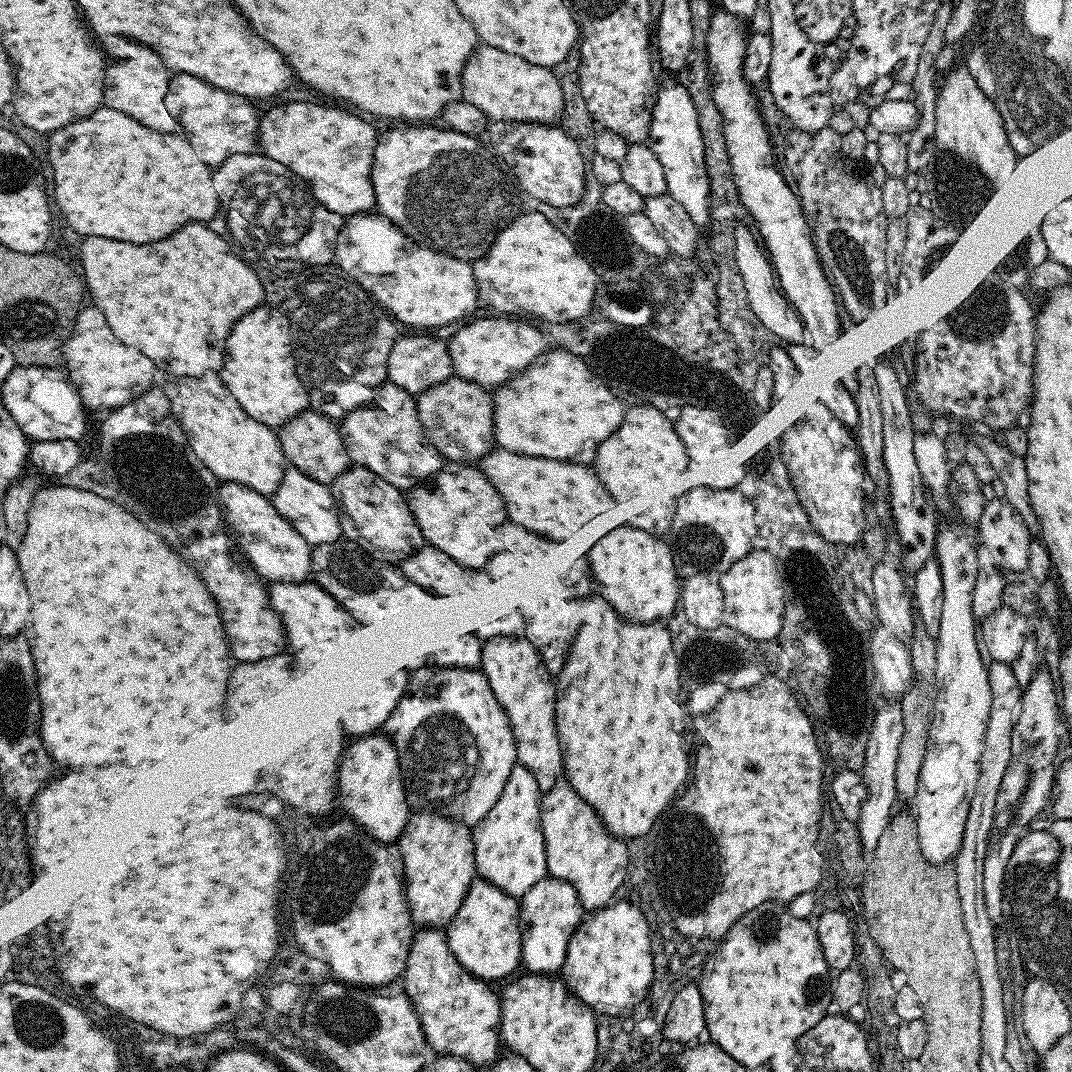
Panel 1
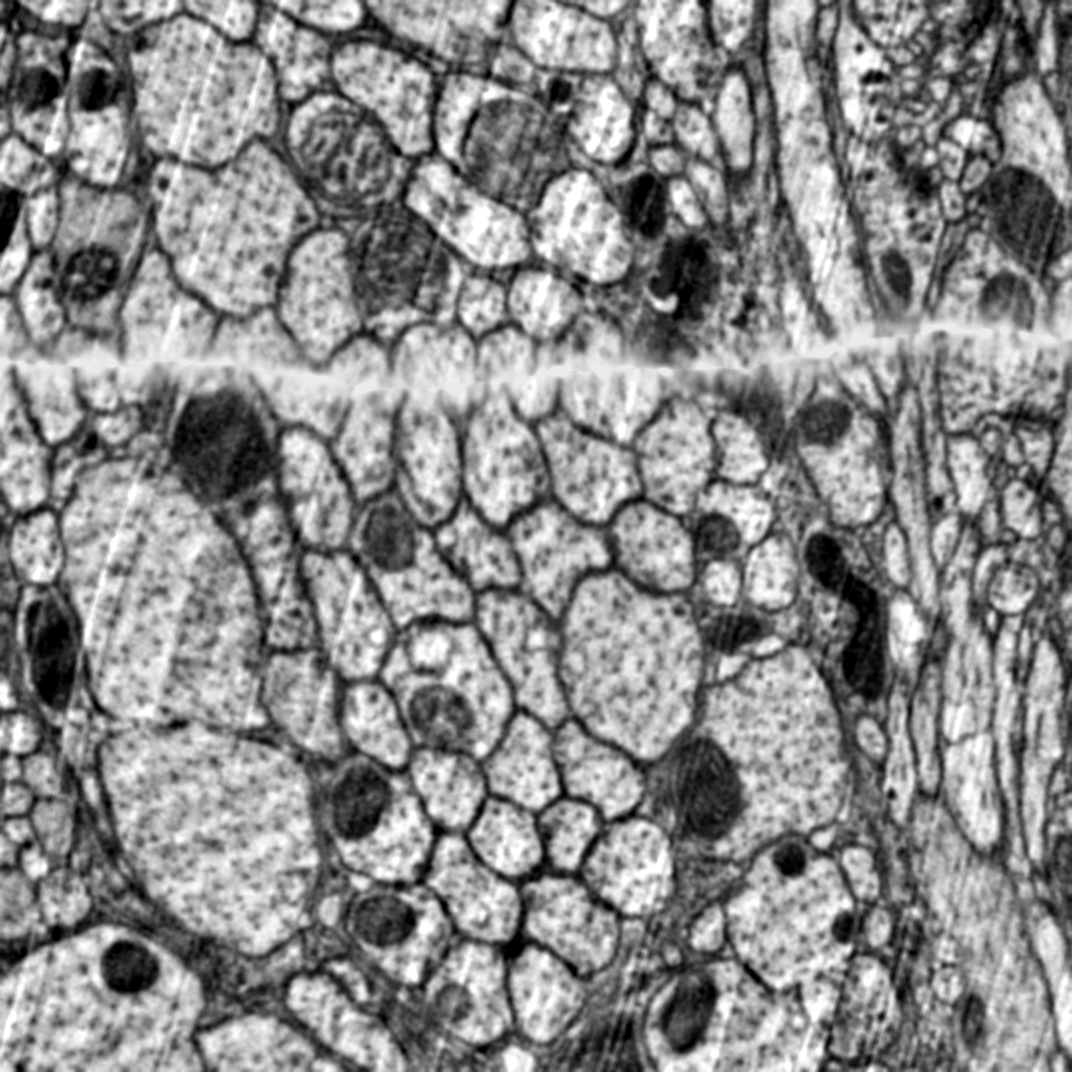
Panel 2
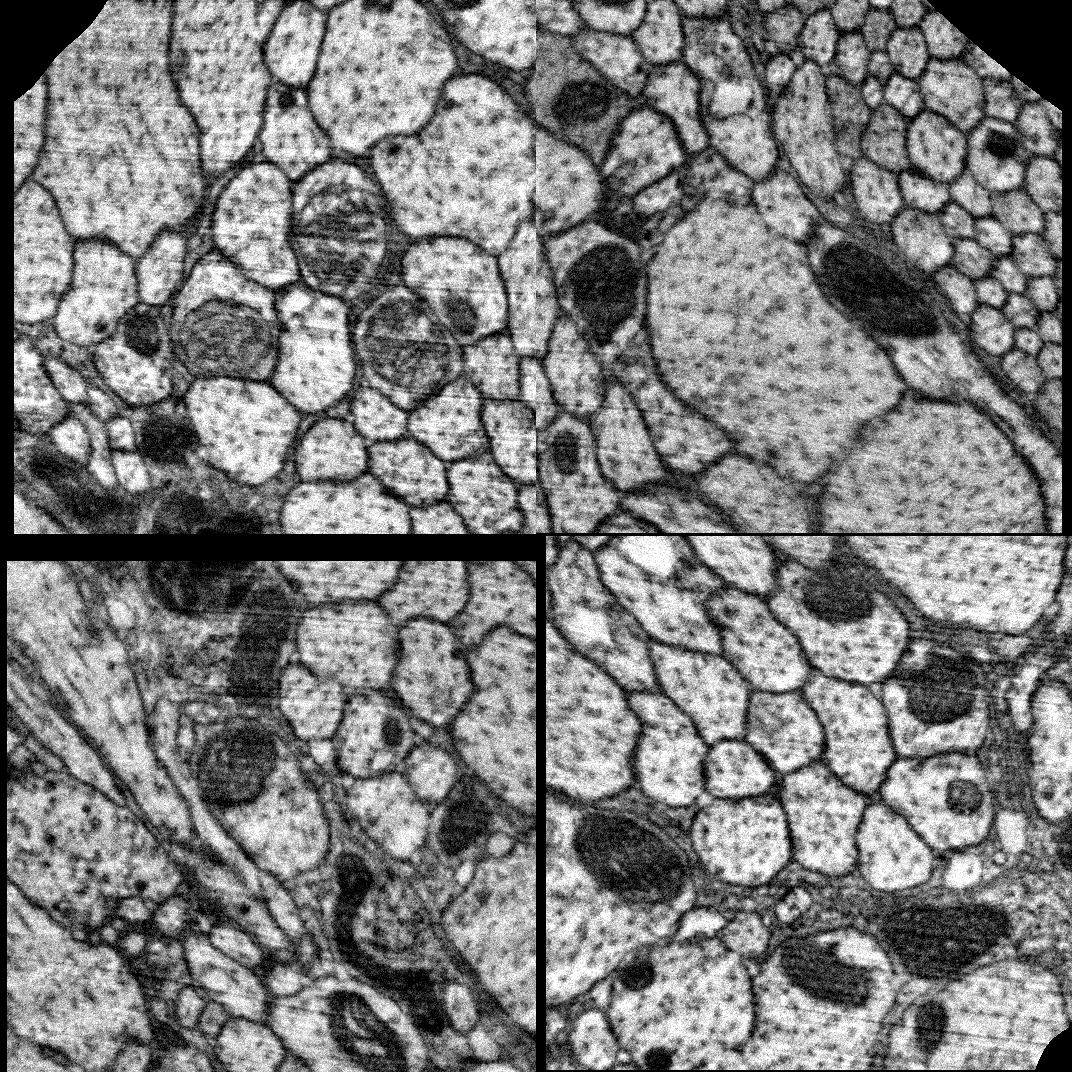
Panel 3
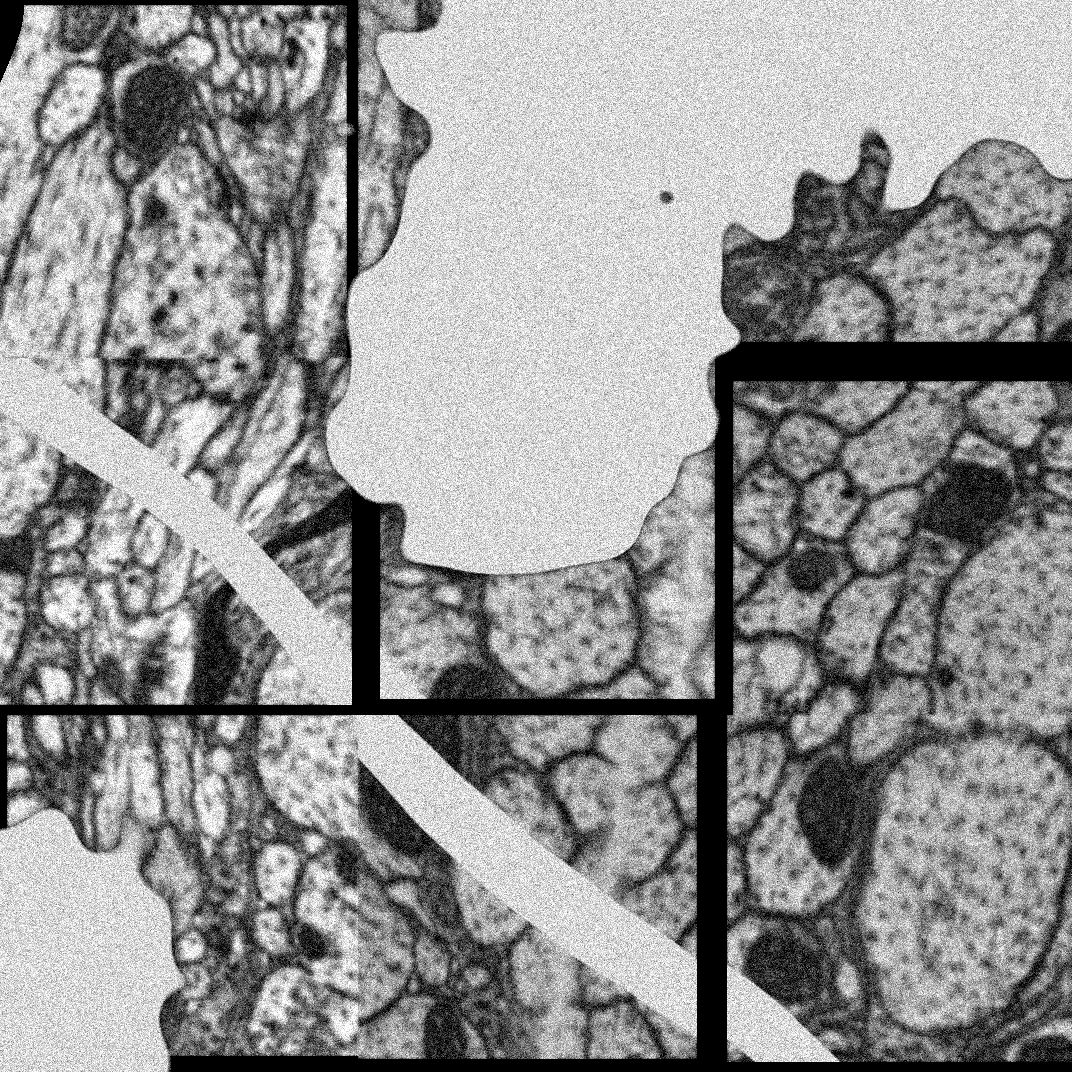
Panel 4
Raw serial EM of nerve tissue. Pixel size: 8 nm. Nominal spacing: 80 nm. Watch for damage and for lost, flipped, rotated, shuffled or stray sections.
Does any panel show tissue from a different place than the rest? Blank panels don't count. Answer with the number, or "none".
none

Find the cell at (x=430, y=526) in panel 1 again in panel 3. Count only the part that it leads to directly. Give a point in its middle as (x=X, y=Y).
(x=486, y=498)

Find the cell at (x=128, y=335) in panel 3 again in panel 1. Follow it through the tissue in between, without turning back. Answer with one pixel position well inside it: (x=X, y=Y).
(x=548, y=164)

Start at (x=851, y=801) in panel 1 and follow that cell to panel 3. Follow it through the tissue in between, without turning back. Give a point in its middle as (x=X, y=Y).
(x=463, y=1018)

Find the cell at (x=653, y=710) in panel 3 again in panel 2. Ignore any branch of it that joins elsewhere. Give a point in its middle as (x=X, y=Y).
(x=594, y=771)

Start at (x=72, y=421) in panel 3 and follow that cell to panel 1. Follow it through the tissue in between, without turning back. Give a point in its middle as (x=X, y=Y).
(x=641, y=172)

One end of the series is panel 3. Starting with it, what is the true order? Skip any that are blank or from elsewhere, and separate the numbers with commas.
3, 4, 2, 1

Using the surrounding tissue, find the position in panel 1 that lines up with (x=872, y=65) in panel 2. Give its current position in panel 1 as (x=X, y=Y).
(x=809, y=69)

